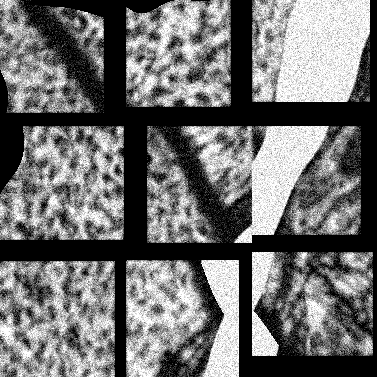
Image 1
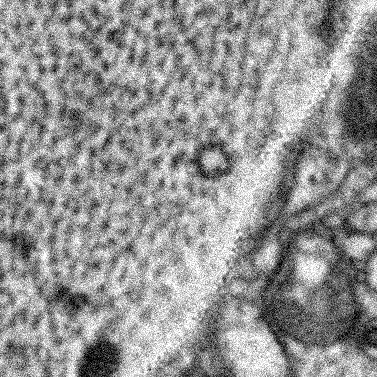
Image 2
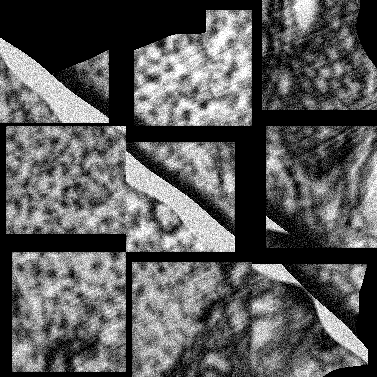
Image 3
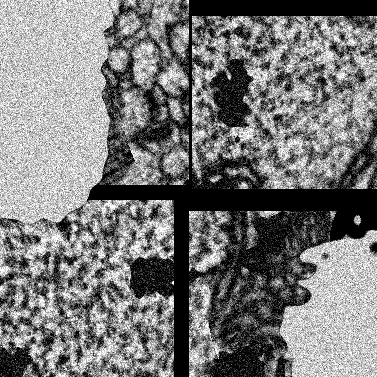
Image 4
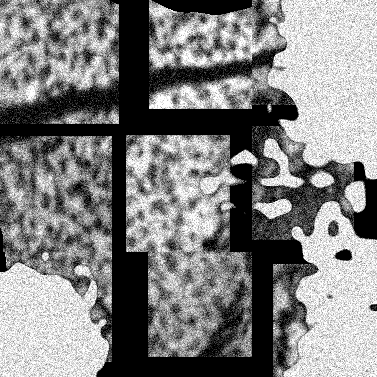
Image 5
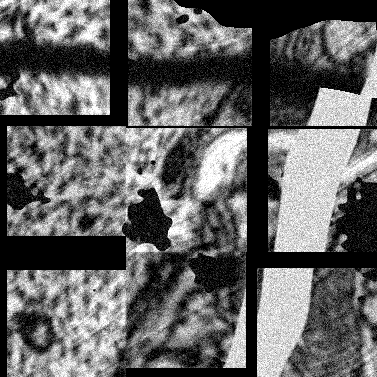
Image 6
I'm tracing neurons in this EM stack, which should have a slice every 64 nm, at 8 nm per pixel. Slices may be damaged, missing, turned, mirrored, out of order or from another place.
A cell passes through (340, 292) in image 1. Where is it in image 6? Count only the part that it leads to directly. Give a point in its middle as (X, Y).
(375, 310)

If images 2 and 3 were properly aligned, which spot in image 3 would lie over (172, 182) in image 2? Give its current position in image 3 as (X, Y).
(135, 238)

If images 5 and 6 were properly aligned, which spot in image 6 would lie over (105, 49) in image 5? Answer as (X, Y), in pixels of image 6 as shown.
(10, 31)

